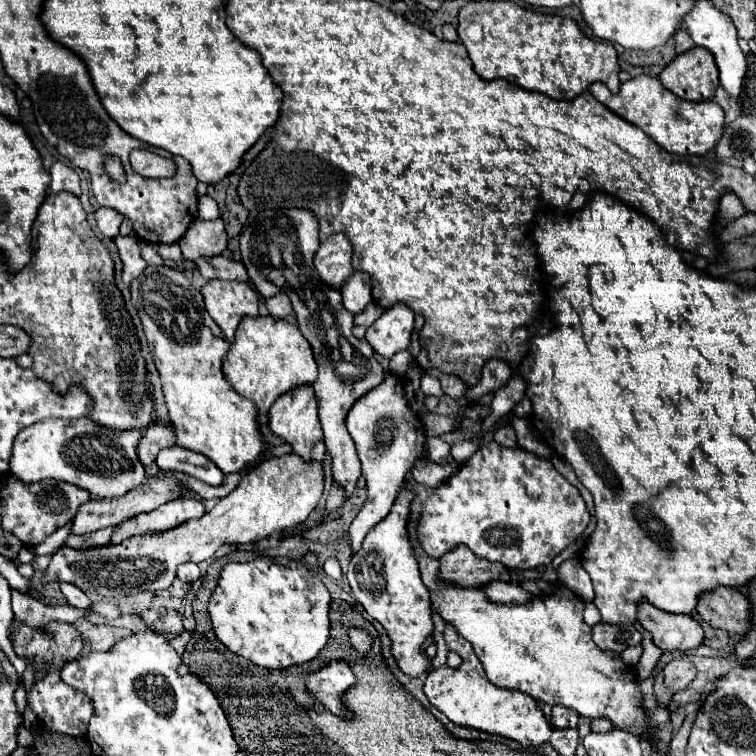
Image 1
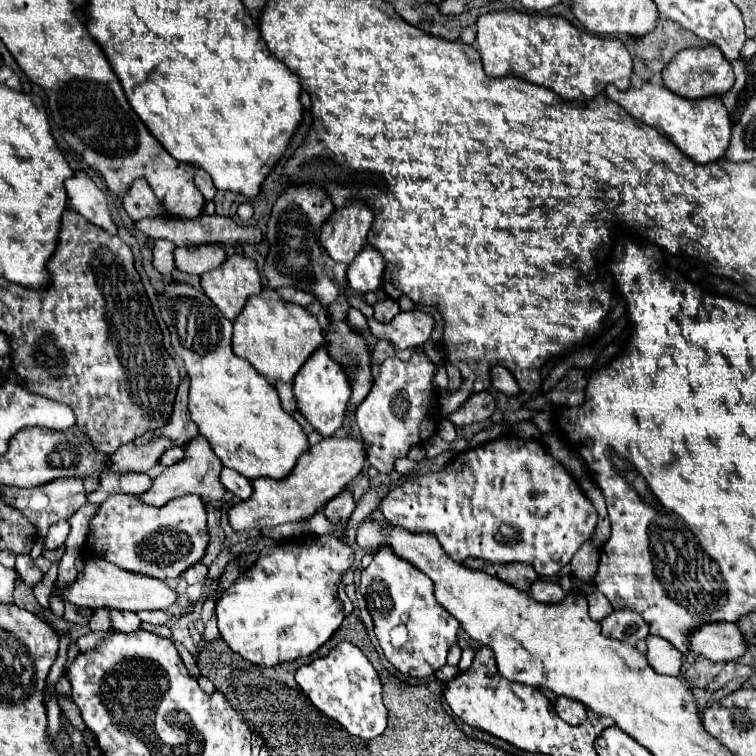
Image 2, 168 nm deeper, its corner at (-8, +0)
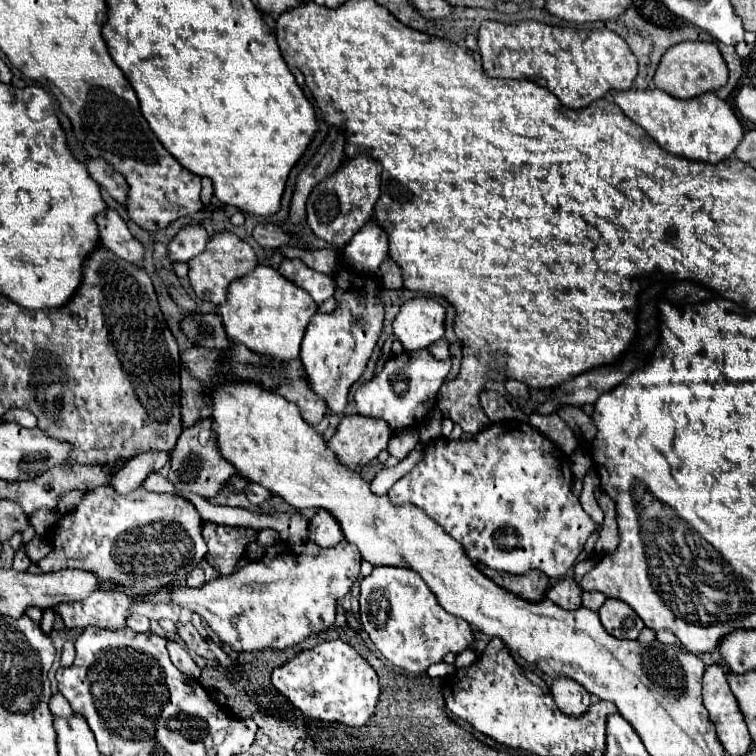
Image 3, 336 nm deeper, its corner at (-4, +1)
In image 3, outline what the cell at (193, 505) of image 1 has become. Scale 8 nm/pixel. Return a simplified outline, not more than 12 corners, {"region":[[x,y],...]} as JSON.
{"region":[[113,486],[51,530],[43,572],[81,568],[115,594],[55,610],[71,630],[125,626],[135,596],[205,558],[179,494]]}

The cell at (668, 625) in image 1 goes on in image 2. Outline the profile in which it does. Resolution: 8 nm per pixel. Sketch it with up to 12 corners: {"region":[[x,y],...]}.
{"region":[[709,623],[691,651],[729,663],[745,655],[735,623]]}

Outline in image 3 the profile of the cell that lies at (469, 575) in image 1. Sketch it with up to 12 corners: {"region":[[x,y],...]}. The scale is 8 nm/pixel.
{"region":[[475,564],[501,588],[537,602],[549,588],[539,570],[507,574]]}

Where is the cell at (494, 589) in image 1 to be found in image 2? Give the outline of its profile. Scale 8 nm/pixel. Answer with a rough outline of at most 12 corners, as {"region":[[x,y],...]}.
{"region":[[535,581],[527,593],[541,603],[561,603],[567,591],[555,581]]}

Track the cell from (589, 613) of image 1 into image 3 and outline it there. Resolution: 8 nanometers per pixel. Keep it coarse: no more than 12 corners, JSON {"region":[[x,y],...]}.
{"region":[[583,592],[583,606],[597,612],[605,602],[601,592]]}

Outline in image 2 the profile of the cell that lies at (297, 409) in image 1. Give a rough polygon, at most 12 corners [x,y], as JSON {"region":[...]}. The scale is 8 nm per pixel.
{"region":[[323,345],[295,375],[299,411],[323,437],[343,425],[351,383]]}

